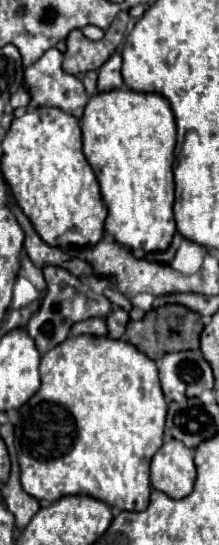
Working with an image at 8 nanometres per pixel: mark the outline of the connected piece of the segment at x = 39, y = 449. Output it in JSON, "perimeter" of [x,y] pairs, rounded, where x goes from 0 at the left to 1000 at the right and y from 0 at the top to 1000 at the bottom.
{"perimeter":[[[320,617],[311,624],[292,624],[292,631],[265,631],[256,639],[219,642],[192,653],[183,664],[183,690],[192,690],[192,708],[183,716],[146,727],[146,734],[128,734],[128,741],[110,741],[110,749],[91,749],[91,793],[82,807],[73,807],[73,829],[82,829],[82,848],[91,848],[91,877],[100,877],[100,895],[155,910],[164,917],[219,917],[219,921],[256,921],[283,910],[329,910],[329,906],[402,906],[429,910],[466,921],[484,921],[511,932],[539,936],[667,936],[676,921],[685,921],[685,844],[694,837],[721,829],[721,822],[740,818],[740,796],[749,796],[749,771],[758,771],[758,734],[731,712],[731,697],[721,697],[721,679],[703,661],[685,661],[667,650],[648,650],[621,635],[603,635],[575,624],[511,624],[493,617]]]}

